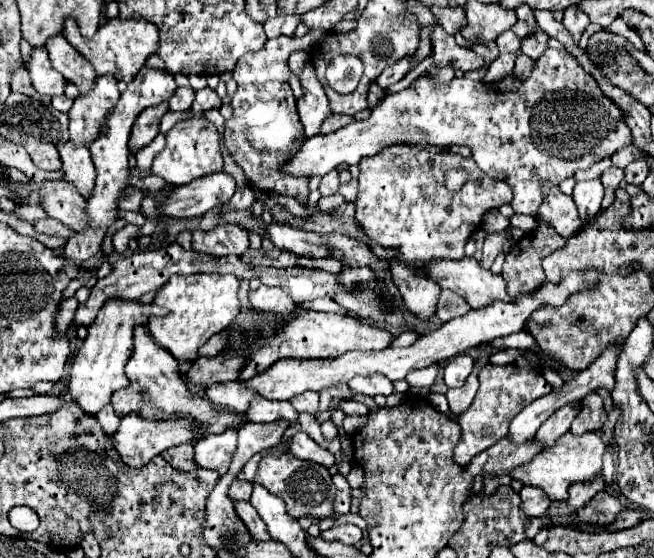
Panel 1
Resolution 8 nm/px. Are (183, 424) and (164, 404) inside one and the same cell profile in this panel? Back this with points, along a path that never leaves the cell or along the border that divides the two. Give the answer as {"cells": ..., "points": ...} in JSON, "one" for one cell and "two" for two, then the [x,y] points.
{"cells":"two","points":[[122,418],[132,413],[137,413],[141,418],[148,419],[172,418],[181,414],[191,415],[195,422],[207,426],[205,436]]}

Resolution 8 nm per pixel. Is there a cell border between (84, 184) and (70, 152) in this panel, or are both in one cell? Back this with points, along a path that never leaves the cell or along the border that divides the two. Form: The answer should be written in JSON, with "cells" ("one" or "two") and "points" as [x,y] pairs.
{"cells":"one","points":[[74,168]]}

